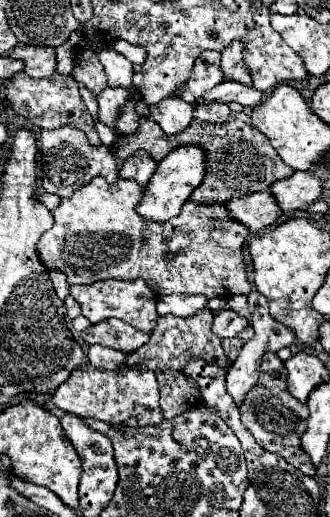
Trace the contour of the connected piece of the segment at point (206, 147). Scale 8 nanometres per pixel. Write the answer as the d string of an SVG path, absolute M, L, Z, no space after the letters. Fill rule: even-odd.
M142 116L140 126L134 134L116 136L112 144L112 152L120 160L126 160L126 148L128 150L142 148L152 156L154 162L160 162L166 154L170 154L174 148L180 146L200 146L206 152L204 180L190 196L194 204L226 204L232 198L240 198L252 192L262 192L268 186L272 186L276 180L288 178L294 172L282 162L276 150L272 150L268 138L264 138L260 130L256 130L254 126L242 120L230 120L226 122L226 126L212 126L208 122L200 122L198 118L194 118L194 122L188 128L184 128L180 134L168 136L160 130L160 126L156 126L156 122L150 116L148 118ZM120 148L122 148L122 156L120 156Z

